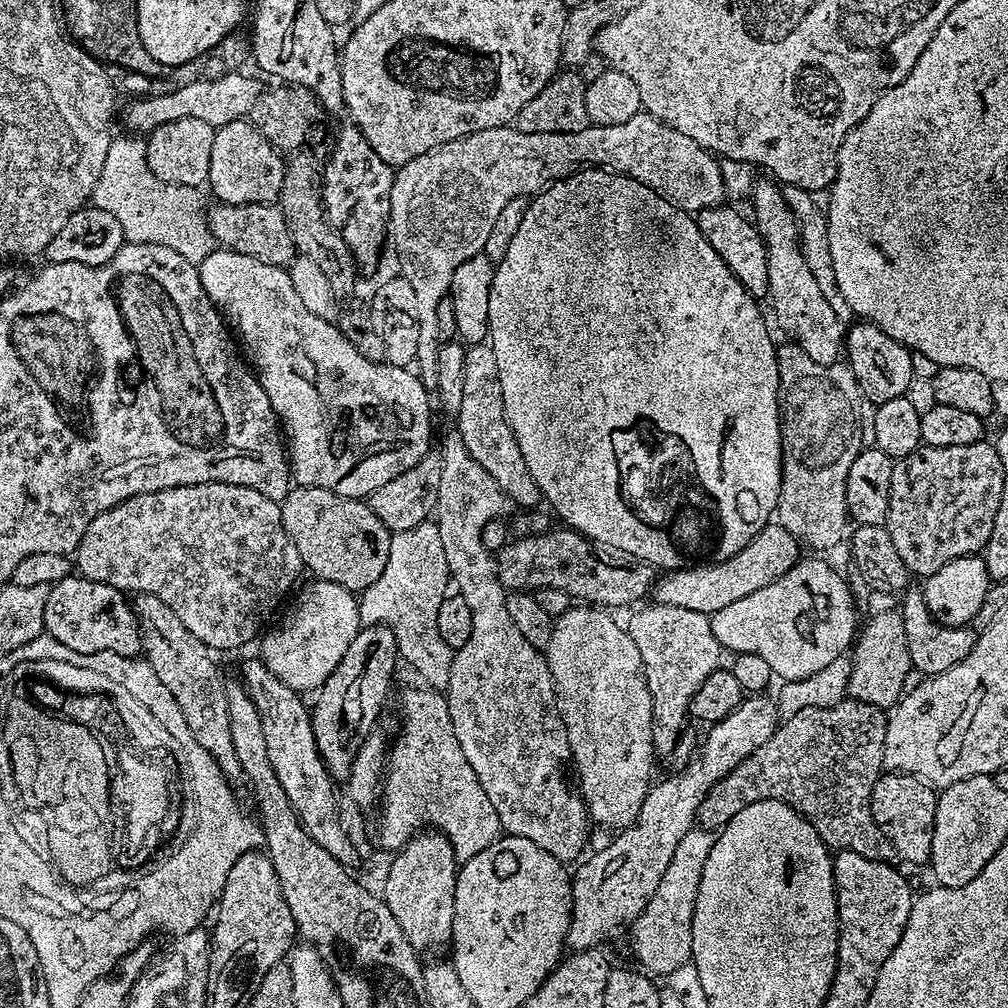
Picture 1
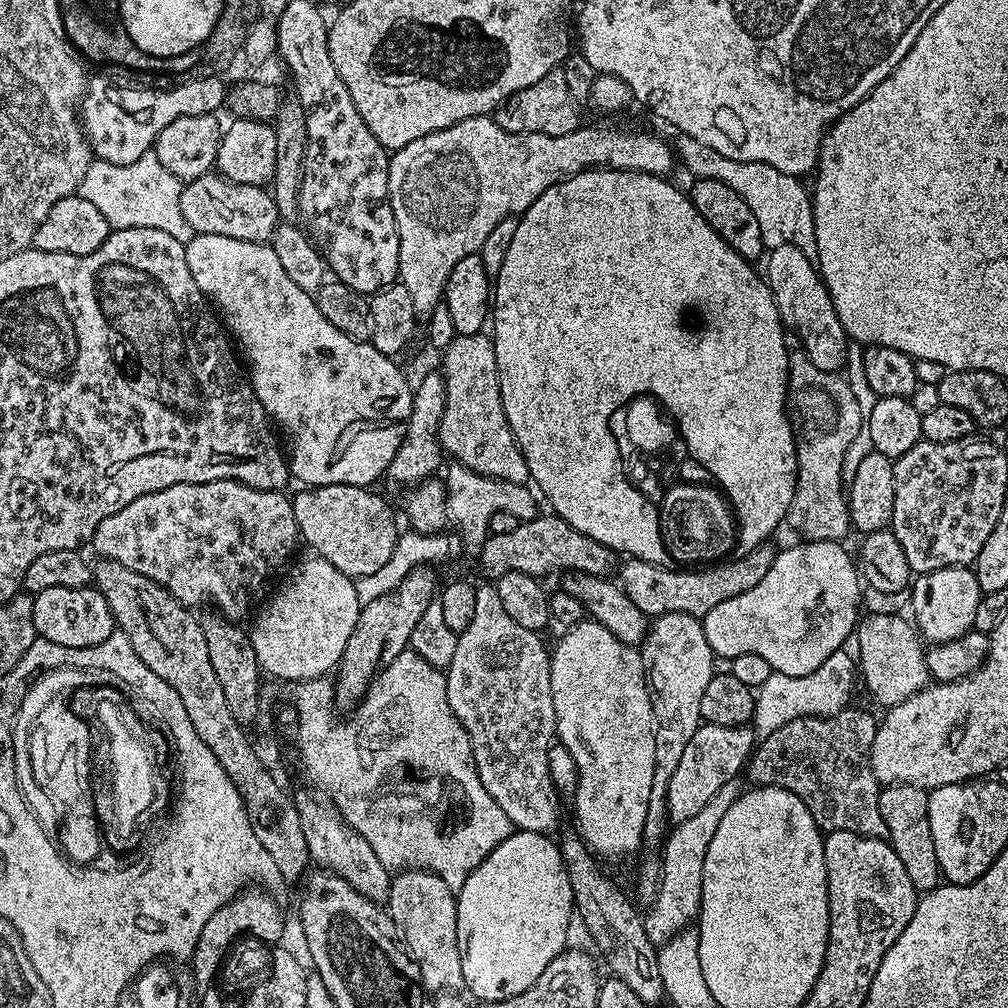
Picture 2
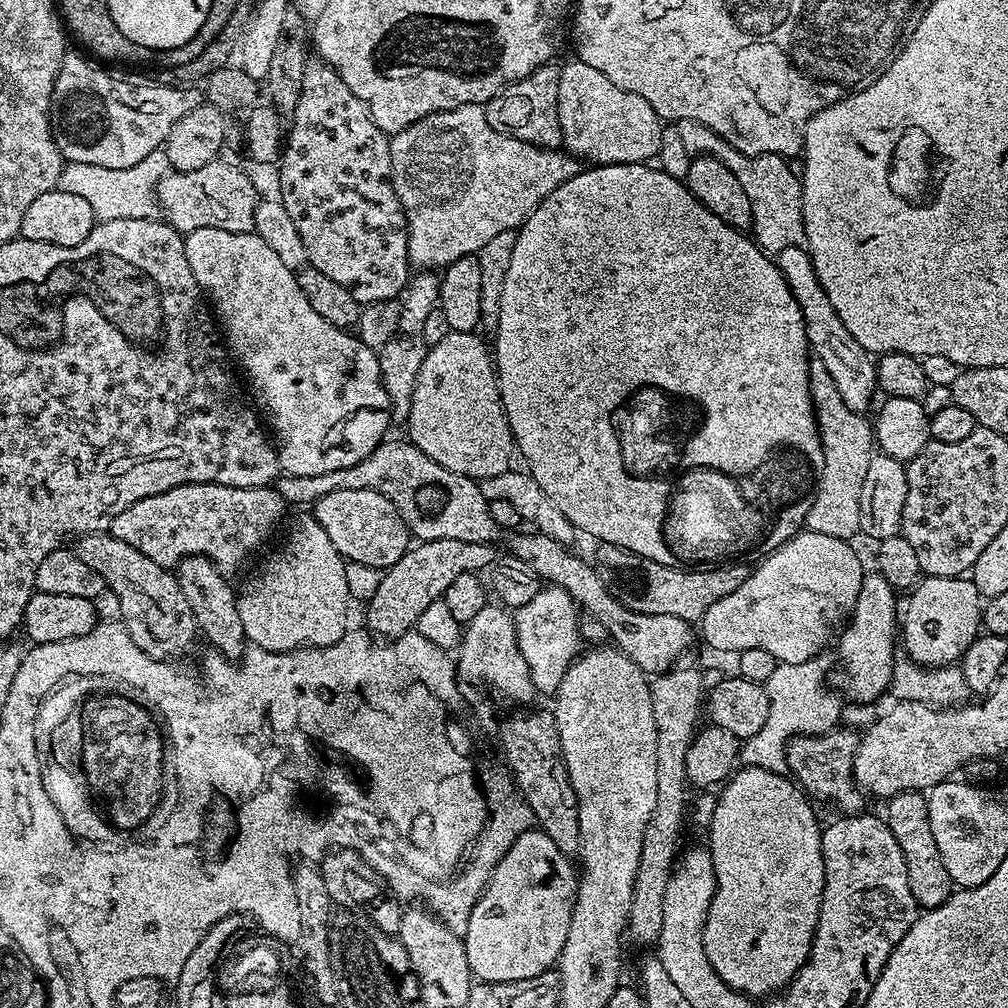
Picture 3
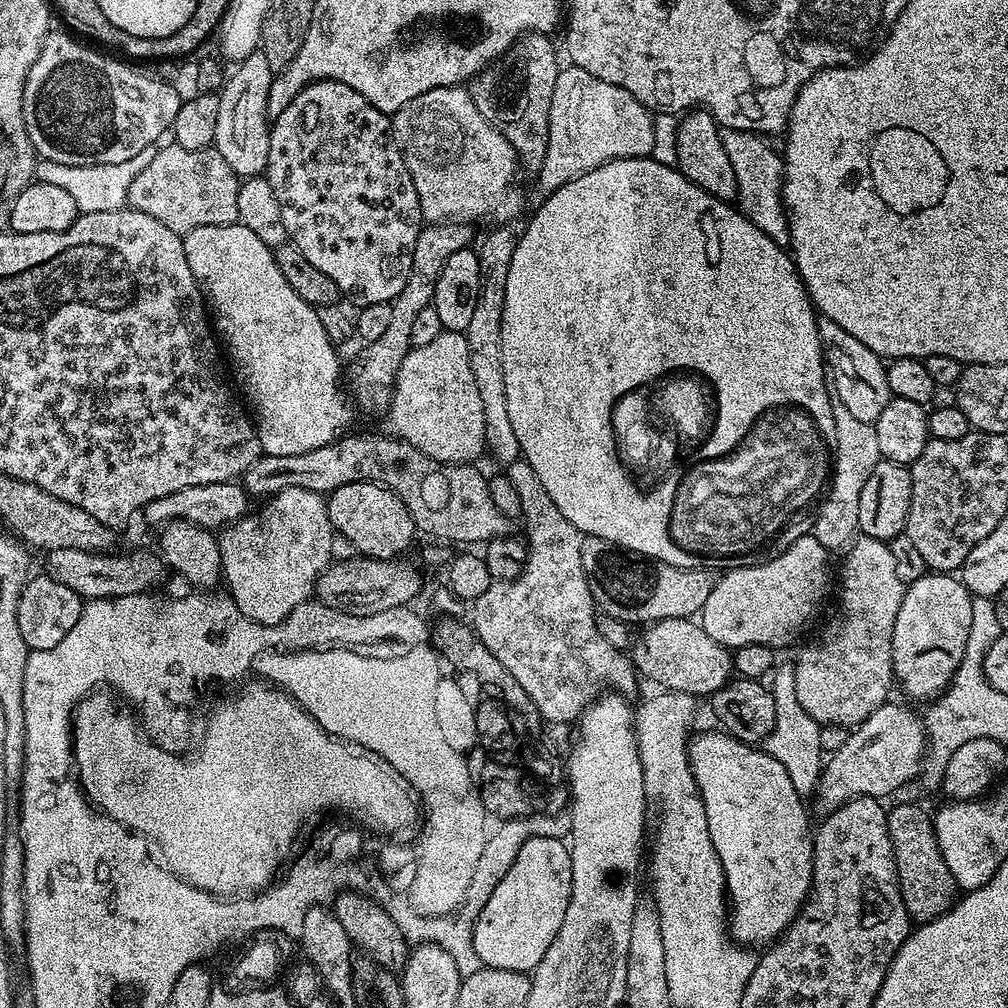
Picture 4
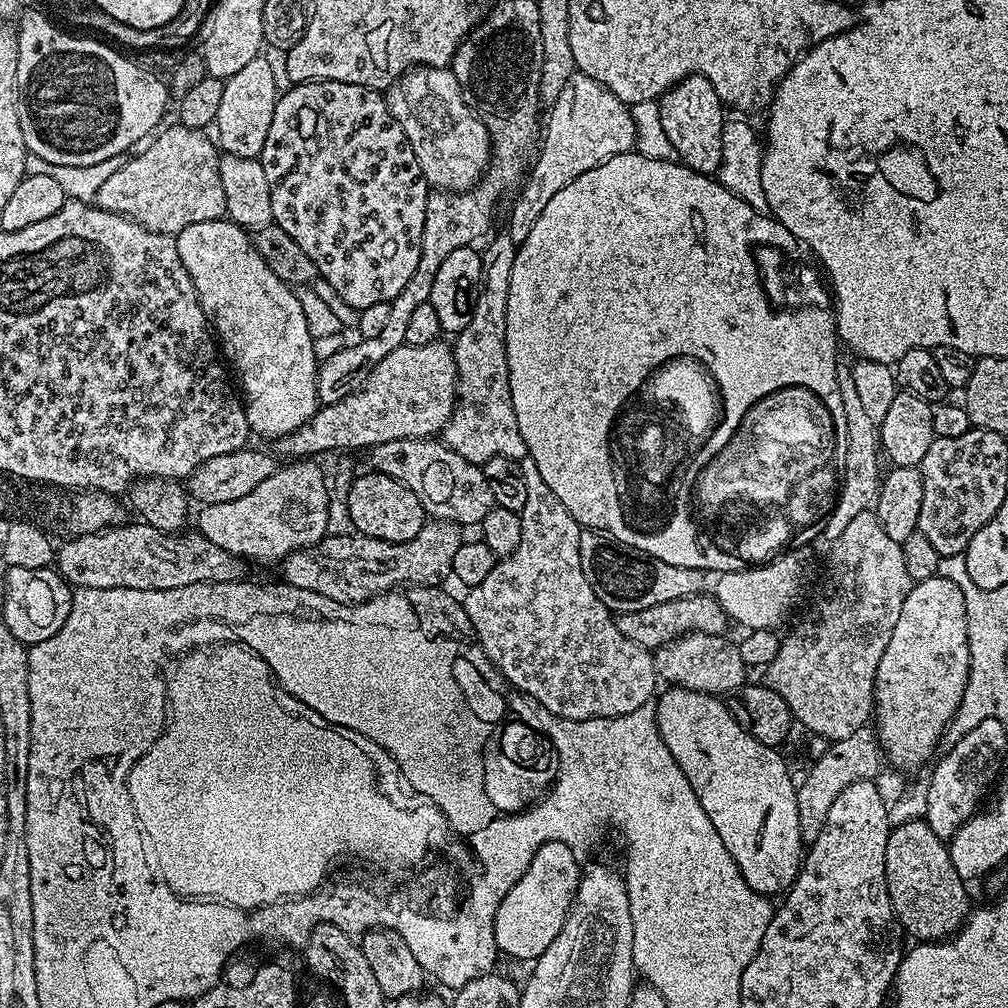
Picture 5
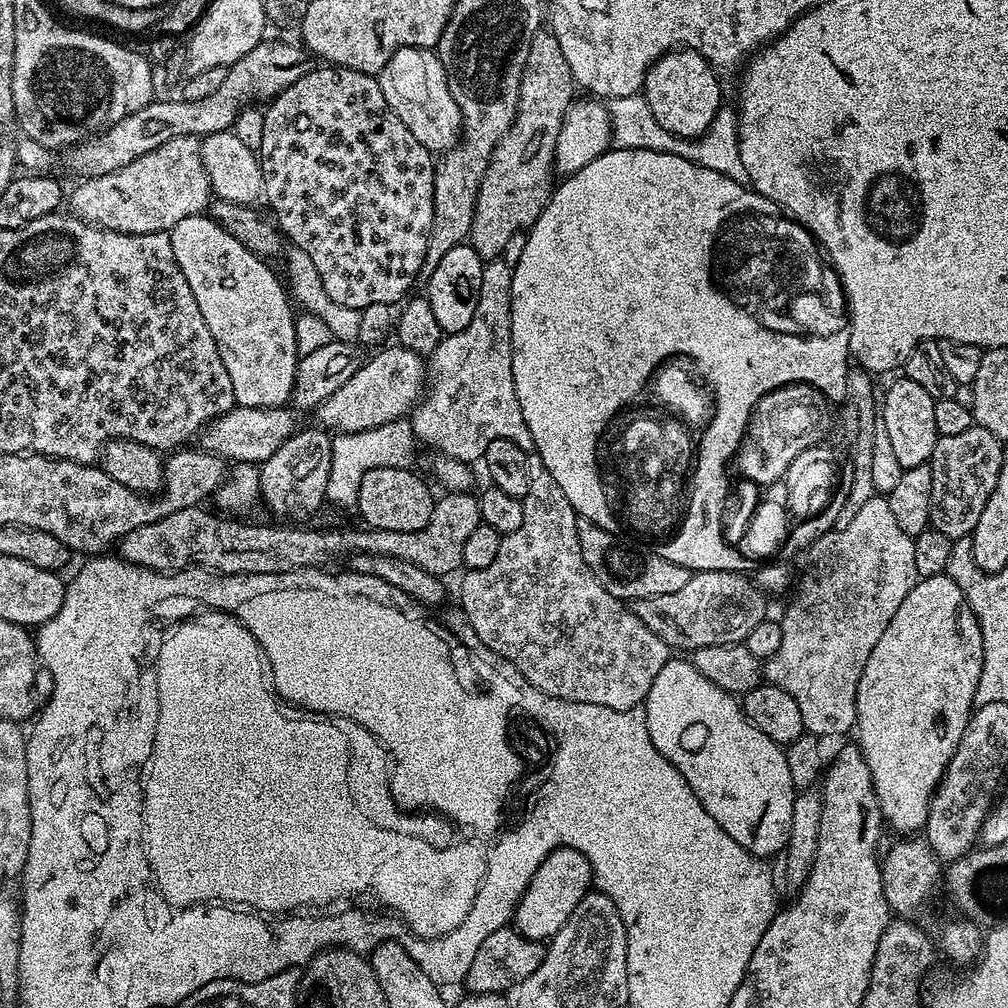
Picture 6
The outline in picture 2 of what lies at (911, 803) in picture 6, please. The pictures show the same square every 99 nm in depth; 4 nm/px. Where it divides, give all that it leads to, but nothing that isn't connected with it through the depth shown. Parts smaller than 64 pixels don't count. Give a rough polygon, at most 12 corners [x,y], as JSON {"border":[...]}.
{"border":[[971,567],[917,575],[915,631],[929,645],[973,631],[982,593]]}

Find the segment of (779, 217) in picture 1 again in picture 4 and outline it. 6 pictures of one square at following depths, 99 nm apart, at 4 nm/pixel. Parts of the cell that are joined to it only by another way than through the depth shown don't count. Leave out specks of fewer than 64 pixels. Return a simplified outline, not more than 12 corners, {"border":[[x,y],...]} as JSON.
{"border":[[817,319],[842,408],[875,425],[890,393],[885,361],[833,320]]}

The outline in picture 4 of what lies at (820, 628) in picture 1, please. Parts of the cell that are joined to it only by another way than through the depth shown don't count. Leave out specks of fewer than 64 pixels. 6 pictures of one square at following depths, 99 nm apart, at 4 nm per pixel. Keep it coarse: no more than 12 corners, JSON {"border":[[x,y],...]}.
{"border":[[814,535],[727,569],[698,613],[722,647],[783,649],[828,592]]}

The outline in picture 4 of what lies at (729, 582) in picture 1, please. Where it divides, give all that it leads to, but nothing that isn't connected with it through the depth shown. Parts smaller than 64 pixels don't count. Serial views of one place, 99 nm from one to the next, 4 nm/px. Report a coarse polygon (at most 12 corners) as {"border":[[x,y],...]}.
{"border":[[583,537],[597,609],[629,626],[695,617],[718,579]]}

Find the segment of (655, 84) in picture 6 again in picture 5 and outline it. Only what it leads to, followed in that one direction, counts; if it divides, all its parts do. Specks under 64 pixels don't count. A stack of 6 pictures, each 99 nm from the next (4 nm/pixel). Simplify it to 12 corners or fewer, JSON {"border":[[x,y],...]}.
{"border":[[693,74],[658,101],[662,130],[696,172],[722,162],[726,105]]}

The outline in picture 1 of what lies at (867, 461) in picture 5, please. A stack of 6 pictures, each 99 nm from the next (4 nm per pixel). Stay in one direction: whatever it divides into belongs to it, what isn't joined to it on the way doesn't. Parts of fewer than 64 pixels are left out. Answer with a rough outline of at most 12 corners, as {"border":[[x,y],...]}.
{"border":[[777,347],[786,441],[775,523],[836,548],[850,532],[858,382]]}

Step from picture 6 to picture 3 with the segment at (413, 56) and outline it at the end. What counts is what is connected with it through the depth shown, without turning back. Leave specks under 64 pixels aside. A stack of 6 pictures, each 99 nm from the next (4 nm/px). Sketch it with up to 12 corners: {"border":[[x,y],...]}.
{"border":[[479,104],[390,140],[408,263],[519,229],[582,170]]}

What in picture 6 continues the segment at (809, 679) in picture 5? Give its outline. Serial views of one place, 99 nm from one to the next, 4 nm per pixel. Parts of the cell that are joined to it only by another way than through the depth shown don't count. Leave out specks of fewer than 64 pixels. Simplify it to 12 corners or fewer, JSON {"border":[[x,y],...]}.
{"border":[[887,495],[805,547],[762,668],[805,733],[858,678],[918,579]]}

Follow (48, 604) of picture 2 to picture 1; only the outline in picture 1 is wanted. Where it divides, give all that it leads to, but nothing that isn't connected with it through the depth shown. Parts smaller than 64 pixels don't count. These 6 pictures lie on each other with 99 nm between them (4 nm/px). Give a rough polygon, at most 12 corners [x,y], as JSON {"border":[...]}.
{"border":[[51,585],[44,631],[78,654],[139,657],[140,623],[114,586]]}

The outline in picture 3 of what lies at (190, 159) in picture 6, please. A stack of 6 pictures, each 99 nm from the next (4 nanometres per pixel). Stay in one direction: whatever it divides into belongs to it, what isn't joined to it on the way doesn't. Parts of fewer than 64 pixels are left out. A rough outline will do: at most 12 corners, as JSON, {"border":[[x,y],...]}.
{"border":[[217,158],[156,184],[177,232],[253,231],[256,188]]}

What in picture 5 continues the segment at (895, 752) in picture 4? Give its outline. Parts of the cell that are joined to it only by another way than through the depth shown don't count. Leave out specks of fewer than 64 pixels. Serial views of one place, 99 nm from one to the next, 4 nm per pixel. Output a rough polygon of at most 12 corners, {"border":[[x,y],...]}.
{"border":[[865,726],[831,741],[799,781],[798,824],[811,846],[834,798],[876,780],[882,749]]}

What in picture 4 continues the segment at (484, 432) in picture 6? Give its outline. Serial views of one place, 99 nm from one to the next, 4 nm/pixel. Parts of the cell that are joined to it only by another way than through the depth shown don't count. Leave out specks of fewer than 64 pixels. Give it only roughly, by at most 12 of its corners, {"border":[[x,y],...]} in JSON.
{"border":[[517,233],[478,247],[480,293],[466,333],[488,417],[486,448],[521,459],[506,410],[502,314]]}

